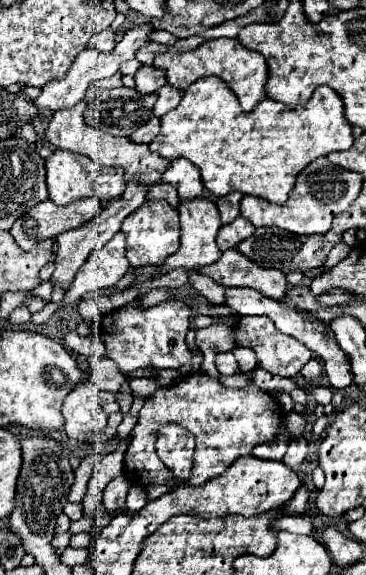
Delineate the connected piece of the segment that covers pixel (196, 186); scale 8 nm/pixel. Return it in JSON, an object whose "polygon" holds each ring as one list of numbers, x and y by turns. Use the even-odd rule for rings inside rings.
{"polygon":[[174,159,170,163,168,173,164,175,164,183,174,185,180,199,194,199,194,197,204,195,204,185,200,181,200,173,186,159]]}

